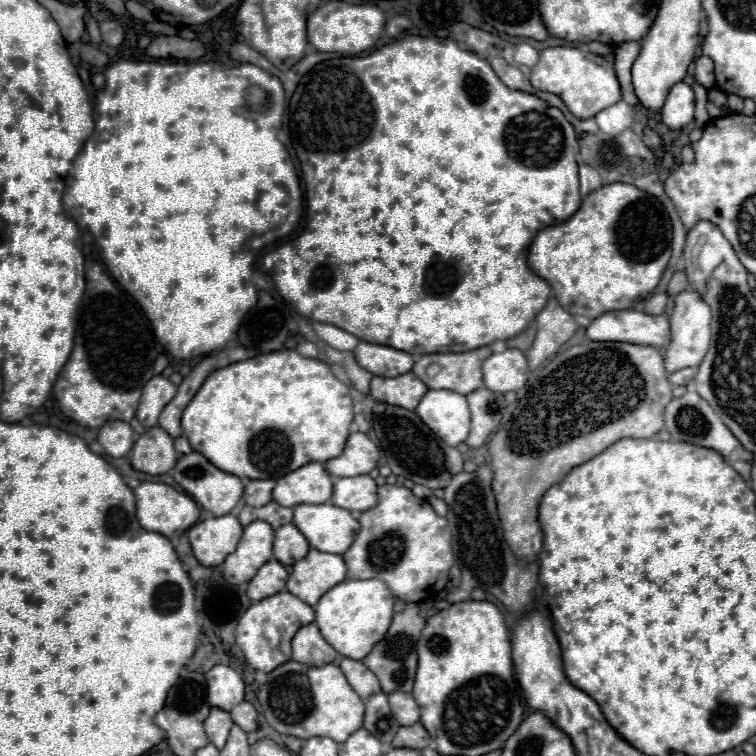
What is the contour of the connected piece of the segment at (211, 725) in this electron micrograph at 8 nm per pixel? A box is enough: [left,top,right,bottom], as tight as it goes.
[203,708,233,750]

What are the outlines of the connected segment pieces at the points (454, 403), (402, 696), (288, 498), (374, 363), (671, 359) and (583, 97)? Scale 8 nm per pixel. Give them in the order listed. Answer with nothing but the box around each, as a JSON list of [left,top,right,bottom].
[[415,388,471,446],[389,692,419,726],[273,462,333,506],[353,342,413,376],[665,290,711,374],[531,46,621,120]]

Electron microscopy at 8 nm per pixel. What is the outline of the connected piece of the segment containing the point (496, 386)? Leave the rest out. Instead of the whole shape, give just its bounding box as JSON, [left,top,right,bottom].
[483,348,527,392]

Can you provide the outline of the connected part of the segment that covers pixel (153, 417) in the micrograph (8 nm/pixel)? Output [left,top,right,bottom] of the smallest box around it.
[137,376,177,428]

